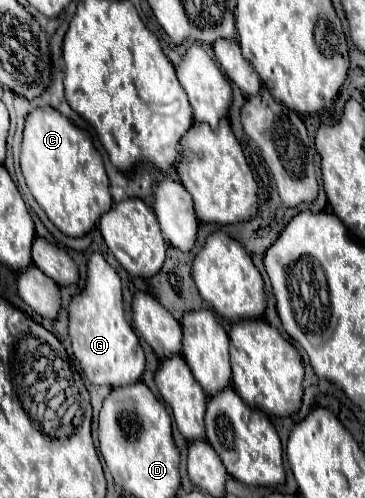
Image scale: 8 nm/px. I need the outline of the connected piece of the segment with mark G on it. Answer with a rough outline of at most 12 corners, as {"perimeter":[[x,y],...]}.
{"perimeter":[[100,253],[70,303],[68,333],[90,383],[140,381],[144,351],[120,277]]}

